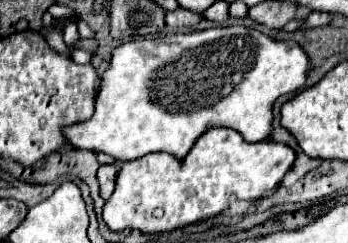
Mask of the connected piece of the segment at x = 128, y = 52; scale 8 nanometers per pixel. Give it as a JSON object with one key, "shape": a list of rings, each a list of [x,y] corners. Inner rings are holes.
{"shape":[[[231,25],[231,27],[215,27],[215,29],[205,29],[205,31],[193,31],[193,33],[175,33],[175,35],[167,35],[163,39],[139,39],[139,41],[129,41],[117,49],[113,49],[113,57],[111,57],[111,65],[109,69],[103,73],[103,83],[101,83],[101,91],[95,99],[95,113],[89,121],[85,123],[75,123],[65,127],[65,137],[67,141],[71,141],[73,147],[77,149],[91,149],[91,151],[103,151],[107,155],[111,155],[117,161],[133,161],[139,159],[147,153],[169,153],[177,159],[183,159],[189,149],[193,147],[193,143],[209,129],[213,127],[229,127],[235,129],[243,135],[245,141],[249,143],[257,143],[257,141],[265,141],[271,137],[273,131],[273,103],[277,101],[277,97],[287,95],[287,93],[295,93],[299,91],[309,75],[309,55],[303,51],[303,47],[295,41],[279,41],[273,39],[253,27],[243,27],[243,25]]]}

